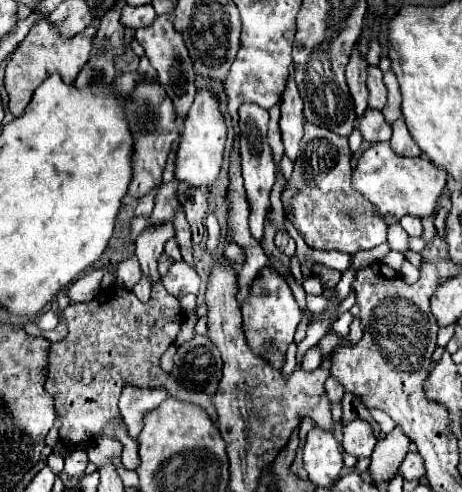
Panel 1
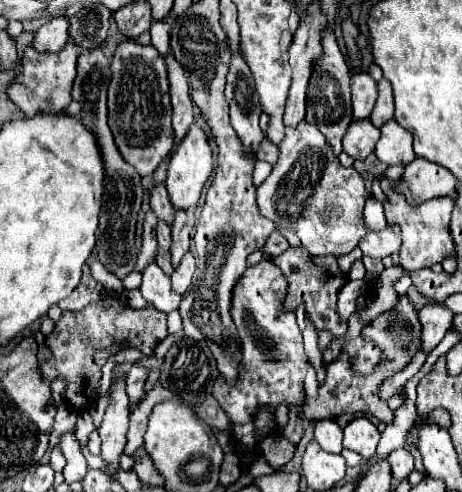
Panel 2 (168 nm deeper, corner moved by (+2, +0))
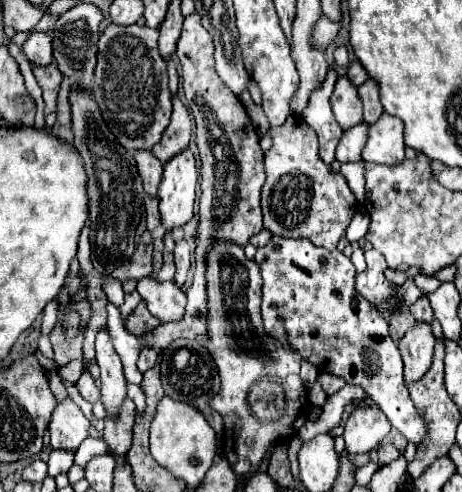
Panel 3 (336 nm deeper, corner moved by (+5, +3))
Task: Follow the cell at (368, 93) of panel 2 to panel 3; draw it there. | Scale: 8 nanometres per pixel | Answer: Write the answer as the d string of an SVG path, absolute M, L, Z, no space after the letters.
M339 76L335 82L335 90L331 94L333 114L343 130L353 128L363 122L363 108L357 94L357 88L349 82L347 76Z

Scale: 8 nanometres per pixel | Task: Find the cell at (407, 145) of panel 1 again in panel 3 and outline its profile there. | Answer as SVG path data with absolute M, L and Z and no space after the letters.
M383 114L369 126L369 140L363 148L363 160L395 166L405 160L403 122L391 114Z

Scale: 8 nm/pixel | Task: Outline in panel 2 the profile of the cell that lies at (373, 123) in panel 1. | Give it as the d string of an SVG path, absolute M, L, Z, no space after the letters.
M366 117L350 123L342 145L352 159L366 159L374 151L378 139L380 139L380 129L374 127Z

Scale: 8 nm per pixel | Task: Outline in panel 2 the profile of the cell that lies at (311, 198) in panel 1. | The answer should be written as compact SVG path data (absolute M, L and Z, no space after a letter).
M300 121L296 129L286 129L280 159L256 195L260 213L276 227L296 233L310 255L346 255L370 233L364 221L364 205L370 195L362 175L354 167L342 167L326 137L306 121Z

